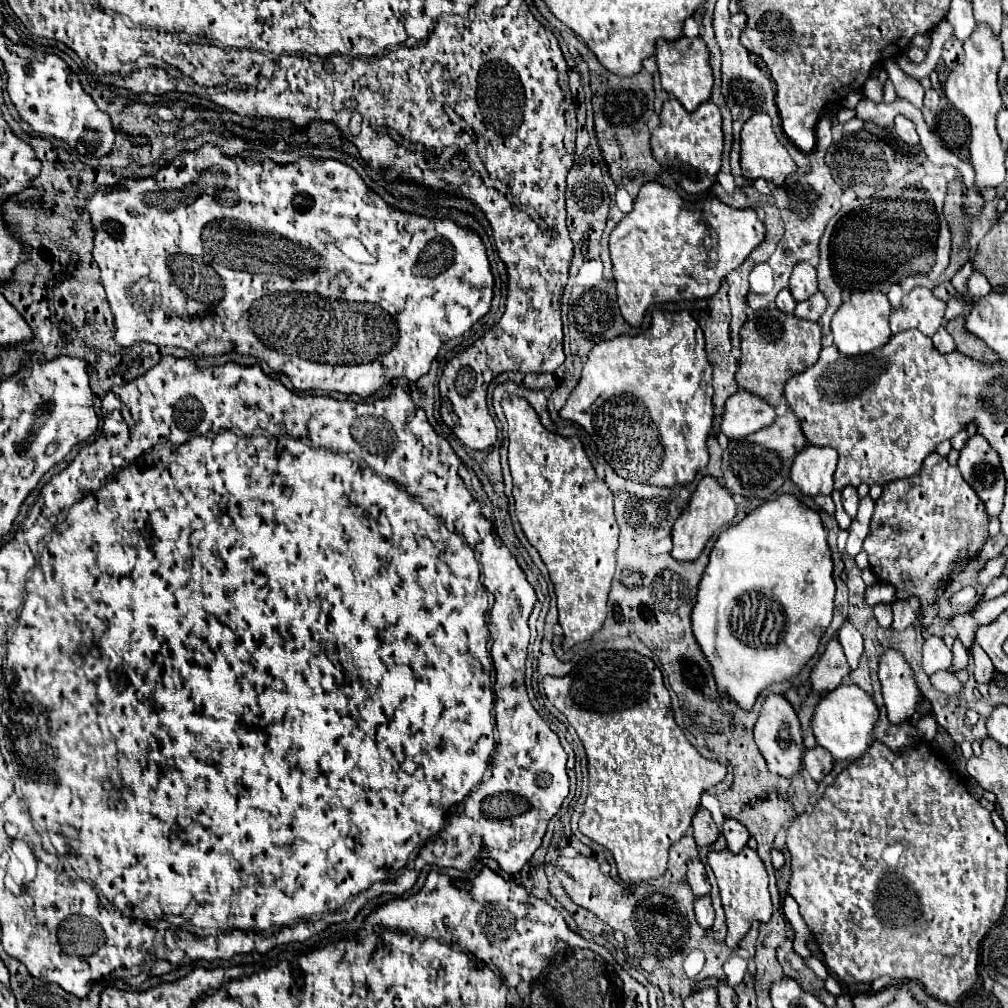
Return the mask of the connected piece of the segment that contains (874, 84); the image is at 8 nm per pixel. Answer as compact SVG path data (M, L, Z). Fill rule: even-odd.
M875 77L867 79L867 83L863 85L863 91L865 91L865 97L869 97L873 101L881 101L881 97L883 97L883 87Z

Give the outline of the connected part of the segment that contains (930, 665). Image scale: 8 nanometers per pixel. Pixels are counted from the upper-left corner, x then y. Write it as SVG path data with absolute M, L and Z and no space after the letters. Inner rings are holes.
M927 637L923 645L923 669L933 675L935 671L949 669L953 663L953 653L949 647L945 647L941 637Z

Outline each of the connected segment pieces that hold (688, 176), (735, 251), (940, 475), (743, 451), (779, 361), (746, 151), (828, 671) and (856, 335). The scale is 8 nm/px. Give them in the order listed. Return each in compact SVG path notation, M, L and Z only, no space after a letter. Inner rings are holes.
M667 99L661 111L661 127L651 135L651 149L661 167L671 173L681 189L687 193L703 193L711 189L721 167L723 131L719 107L711 101L703 103L697 111L689 113L677 99Z
M659 181L645 183L635 199L633 211L621 219L621 223L613 229L609 239L613 273L617 281L617 297L619 297L617 303L619 303L621 315L631 327L639 329L645 317L645 311L655 301L713 297L719 291L723 277L733 269L737 269L747 259L747 255L763 241L763 237L765 237L763 221L757 217L753 209L733 209L713 196L708 196L702 202L690 203L682 199L677 191L661 185Z
M929 453L917 475L901 481L889 481L883 485L881 497L875 501L875 513L871 517L871 531L863 541L863 549L869 555L873 573L881 583L891 583L897 589L897 599L917 597L921 599L923 625L931 625L937 615L935 599L939 597L937 585L949 575L953 563L963 555L977 555L987 539L987 511L977 493L965 483L959 469L947 463L947 457Z
M787 409L785 415L777 417L773 425L751 433L745 439L731 439L729 447L723 451L723 473L725 473L725 487L731 493L739 493L745 497L763 497L769 499L775 491L781 489L781 485L789 479L791 465L801 453L801 449L807 447L807 437L803 435L801 423L797 415Z
M779 309L755 313L741 327L741 359L735 373L735 381L739 389L759 395L769 401L769 405L777 405L783 399L783 387L787 379L801 369L813 365L821 351L821 327L819 323L797 319L795 315L783 313Z
M765 113L753 115L743 125L743 131L741 131L741 169L743 169L745 179L763 177L765 181L775 183L775 185L781 185L785 181L785 177L797 169L797 165L789 157L787 149L777 141L773 127L771 127L771 117Z
M837 635L827 643L825 653L821 655L819 663L813 667L811 685L813 691L833 691L841 685L843 677L849 675L849 665L845 661L845 653L841 643L837 643Z
M853 291L851 297L839 307L839 311L831 319L831 333L835 337L839 353L845 357L855 357L887 345L891 337L889 313L891 313L889 299L881 291Z

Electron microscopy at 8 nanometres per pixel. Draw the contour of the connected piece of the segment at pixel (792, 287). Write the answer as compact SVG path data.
M797 263L791 281L789 281L789 291L793 293L795 301L805 301L813 293L817 293L817 277L815 277L815 267L809 263Z

